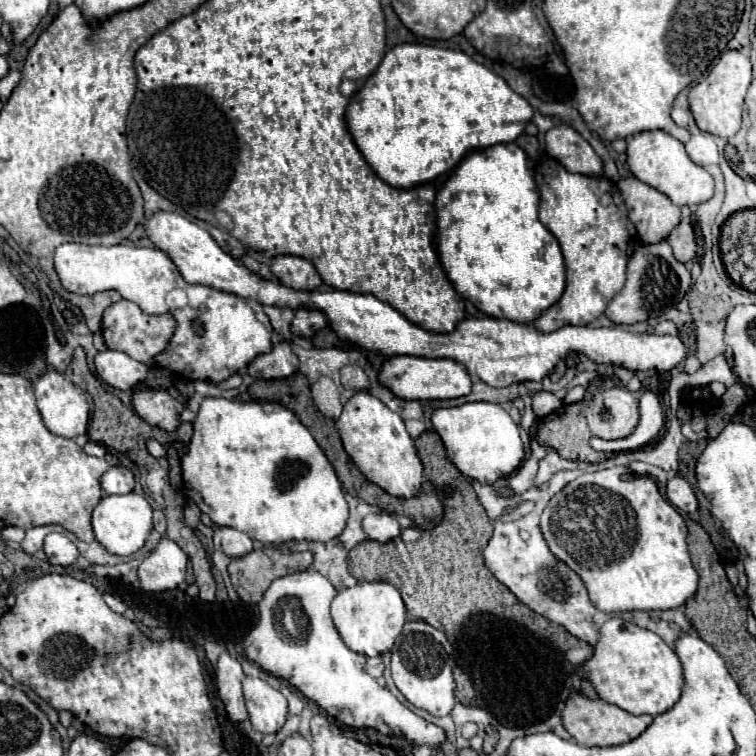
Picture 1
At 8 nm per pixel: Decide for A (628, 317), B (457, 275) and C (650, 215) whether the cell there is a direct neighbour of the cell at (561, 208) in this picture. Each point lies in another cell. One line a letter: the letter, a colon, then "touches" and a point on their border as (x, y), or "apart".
A: touches (625, 278)
B: touches (558, 245)
C: touches (627, 212)

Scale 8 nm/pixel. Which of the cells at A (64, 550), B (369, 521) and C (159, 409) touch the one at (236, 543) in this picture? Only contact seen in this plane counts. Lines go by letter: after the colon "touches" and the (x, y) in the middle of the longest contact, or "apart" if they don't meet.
A: apart
B: apart
C: apart

